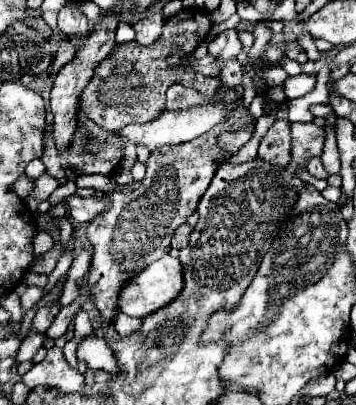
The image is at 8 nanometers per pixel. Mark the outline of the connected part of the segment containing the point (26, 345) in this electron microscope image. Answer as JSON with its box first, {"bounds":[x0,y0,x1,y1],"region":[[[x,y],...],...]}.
{"bounds":[17,330,45,362],"region":[[[29,330],[27,336],[23,338],[21,342],[21,348],[19,348],[19,354],[17,354],[17,362],[25,362],[25,360],[31,360],[35,356],[35,352],[39,350],[39,346],[43,346],[45,342],[45,332],[35,332],[35,330]]]}

